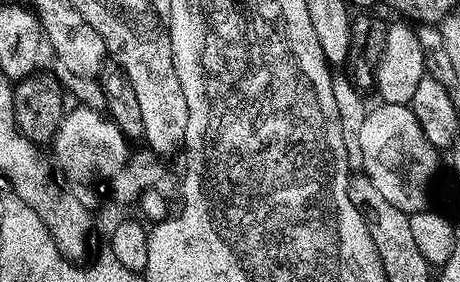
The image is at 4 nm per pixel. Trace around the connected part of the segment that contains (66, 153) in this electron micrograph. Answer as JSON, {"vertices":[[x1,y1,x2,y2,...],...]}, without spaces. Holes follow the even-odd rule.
{"vertices":[[76,105,65,114,60,128,50,144,50,155,59,174,72,183,100,183,111,181,114,173,126,165,130,143,112,118,99,110,85,105],[56,158,56,159,55,159],[60,166,60,167,59,167],[61,171,61,172,60,172]]}

